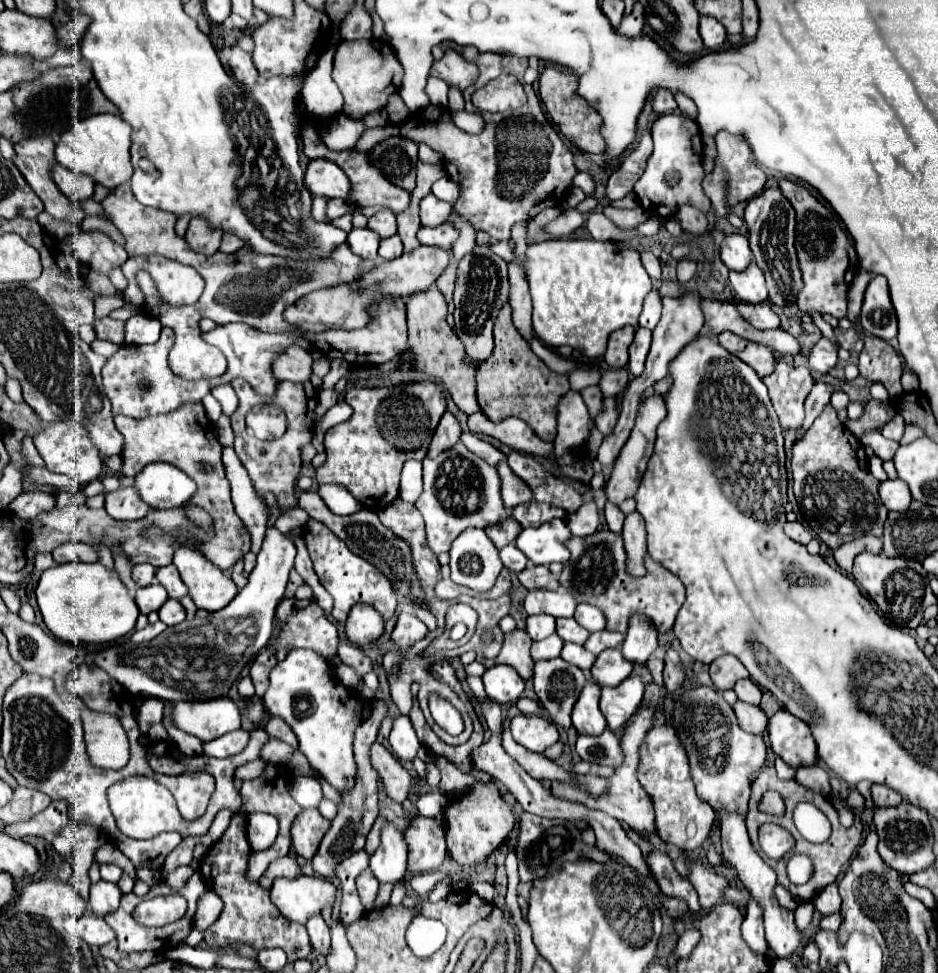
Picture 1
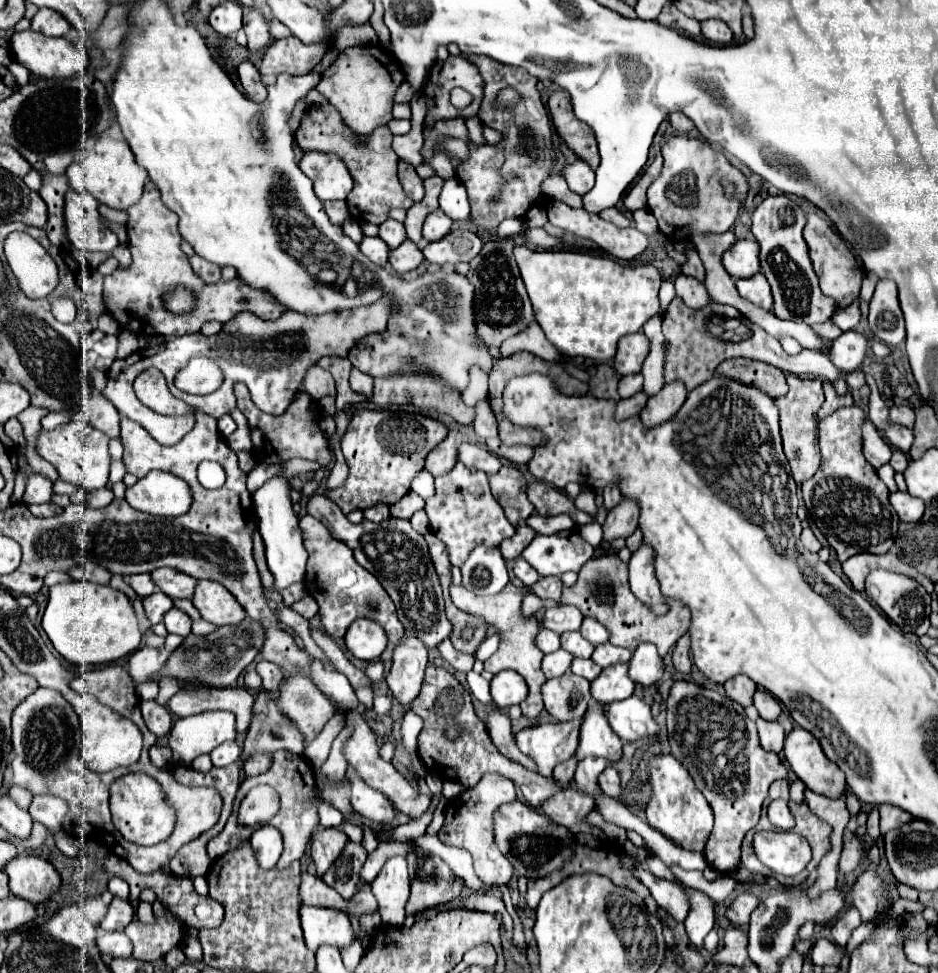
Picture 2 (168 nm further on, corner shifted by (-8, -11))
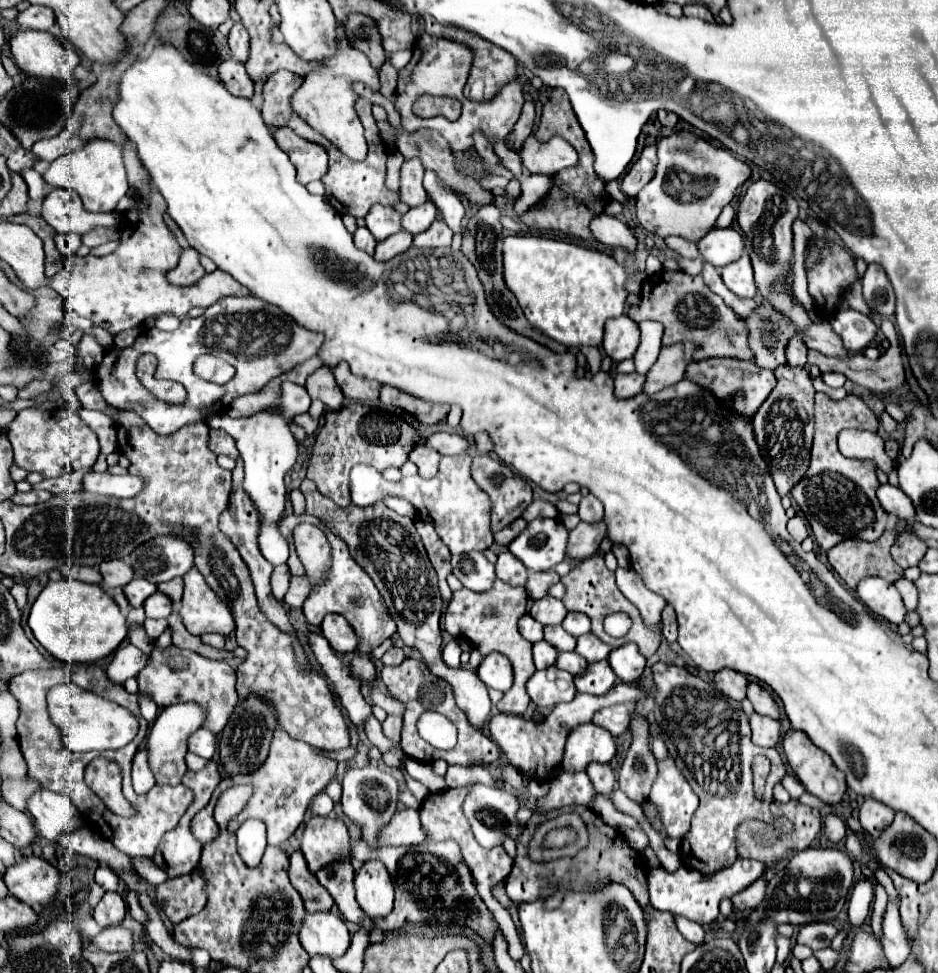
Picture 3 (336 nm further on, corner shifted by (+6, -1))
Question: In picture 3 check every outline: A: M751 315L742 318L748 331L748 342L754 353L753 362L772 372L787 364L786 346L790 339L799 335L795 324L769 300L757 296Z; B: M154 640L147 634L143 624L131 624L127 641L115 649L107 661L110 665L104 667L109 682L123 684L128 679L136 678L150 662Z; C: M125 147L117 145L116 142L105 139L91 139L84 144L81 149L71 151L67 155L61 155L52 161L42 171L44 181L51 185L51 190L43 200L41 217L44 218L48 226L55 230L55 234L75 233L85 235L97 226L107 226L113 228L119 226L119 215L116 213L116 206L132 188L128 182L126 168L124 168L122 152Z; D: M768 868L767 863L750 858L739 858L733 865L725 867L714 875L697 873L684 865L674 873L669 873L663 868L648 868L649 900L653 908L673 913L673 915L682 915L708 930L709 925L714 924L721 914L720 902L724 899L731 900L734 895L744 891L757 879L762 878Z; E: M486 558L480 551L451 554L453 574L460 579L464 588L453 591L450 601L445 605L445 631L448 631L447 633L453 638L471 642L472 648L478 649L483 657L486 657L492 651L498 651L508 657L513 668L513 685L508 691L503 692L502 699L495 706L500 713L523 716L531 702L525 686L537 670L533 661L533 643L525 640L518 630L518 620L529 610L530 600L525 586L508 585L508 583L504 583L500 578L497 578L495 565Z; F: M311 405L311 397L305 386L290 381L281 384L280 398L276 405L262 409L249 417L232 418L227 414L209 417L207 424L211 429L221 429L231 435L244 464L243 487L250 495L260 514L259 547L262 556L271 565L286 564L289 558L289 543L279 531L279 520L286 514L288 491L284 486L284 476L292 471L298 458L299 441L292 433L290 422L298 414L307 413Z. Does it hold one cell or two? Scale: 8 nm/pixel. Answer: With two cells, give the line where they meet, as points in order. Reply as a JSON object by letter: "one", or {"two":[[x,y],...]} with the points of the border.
{"A":"one","B":{"two":[[126,641],[131,642],[141,651],[147,658],[146,664]]},"C":{"two":[[51,188],[71,188],[79,196],[82,205],[90,212],[115,213]]},"D":"one","E":{"two":[[496,577],[491,587],[484,592],[476,592],[467,587],[464,588]]},"F":"one"}

